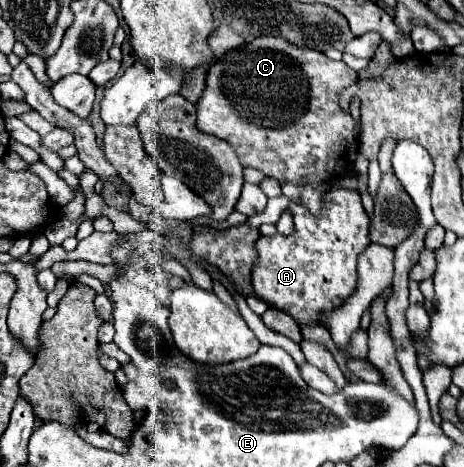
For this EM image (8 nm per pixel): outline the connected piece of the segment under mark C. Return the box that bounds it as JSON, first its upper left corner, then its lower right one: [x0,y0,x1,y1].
[197,36,357,216]

